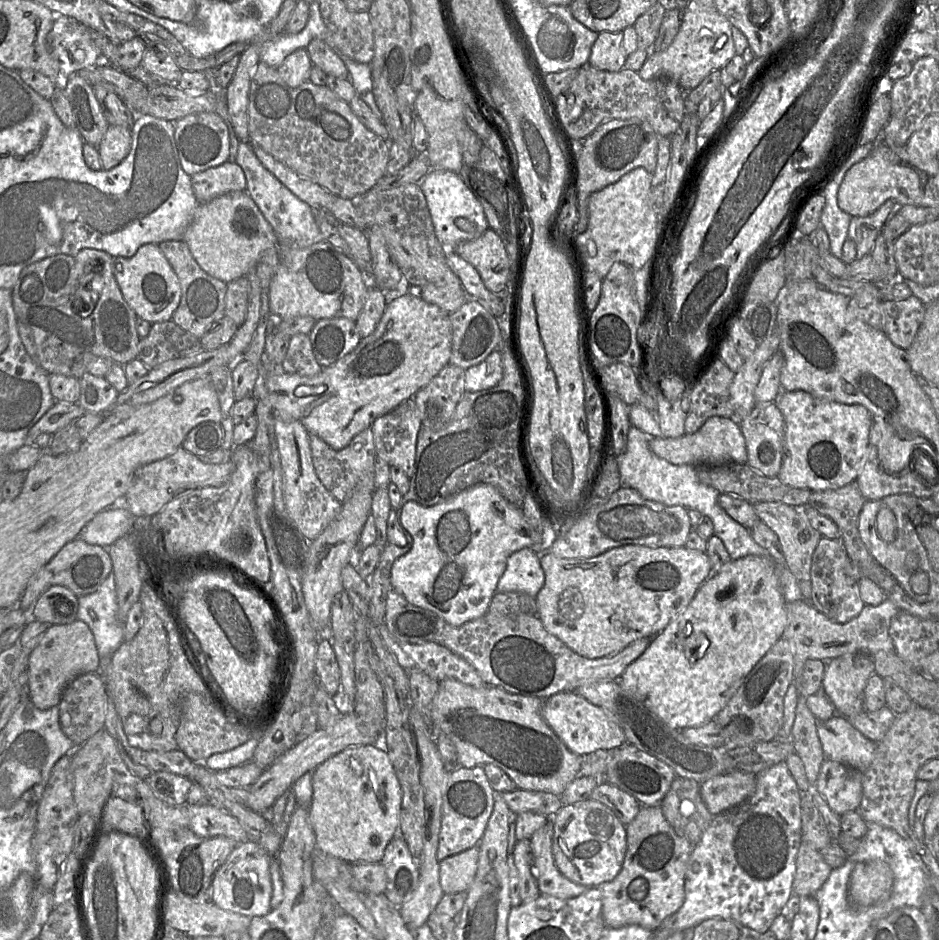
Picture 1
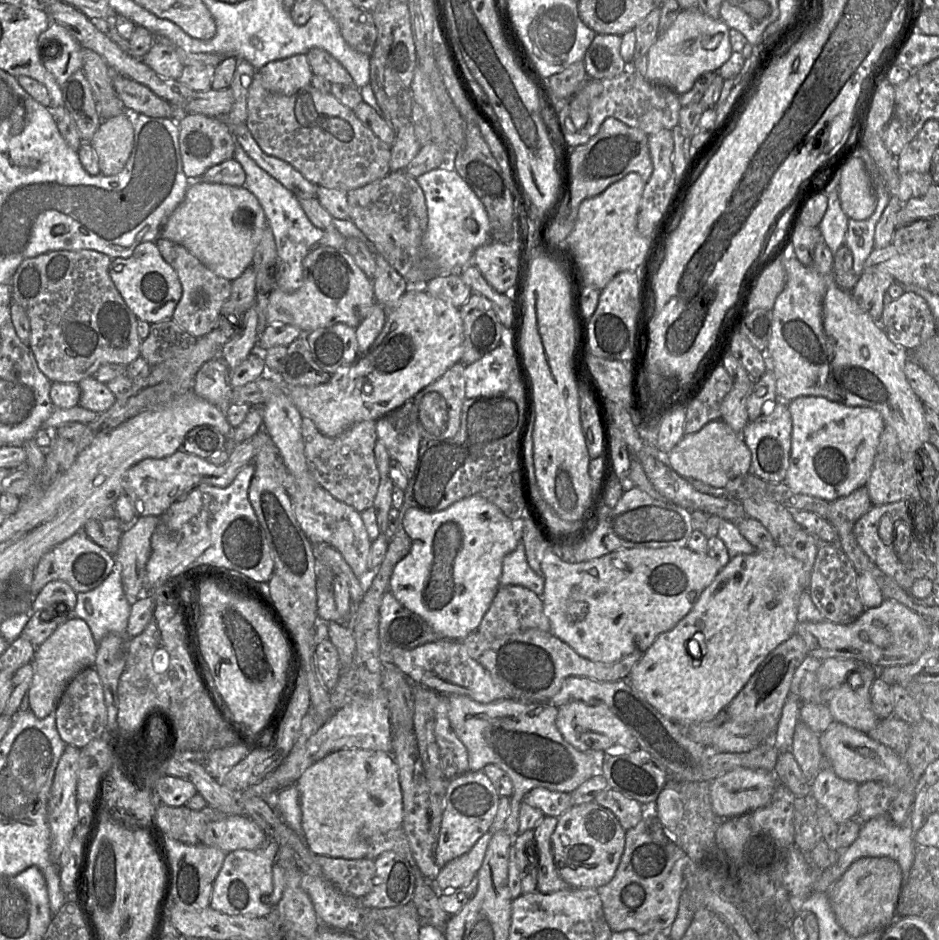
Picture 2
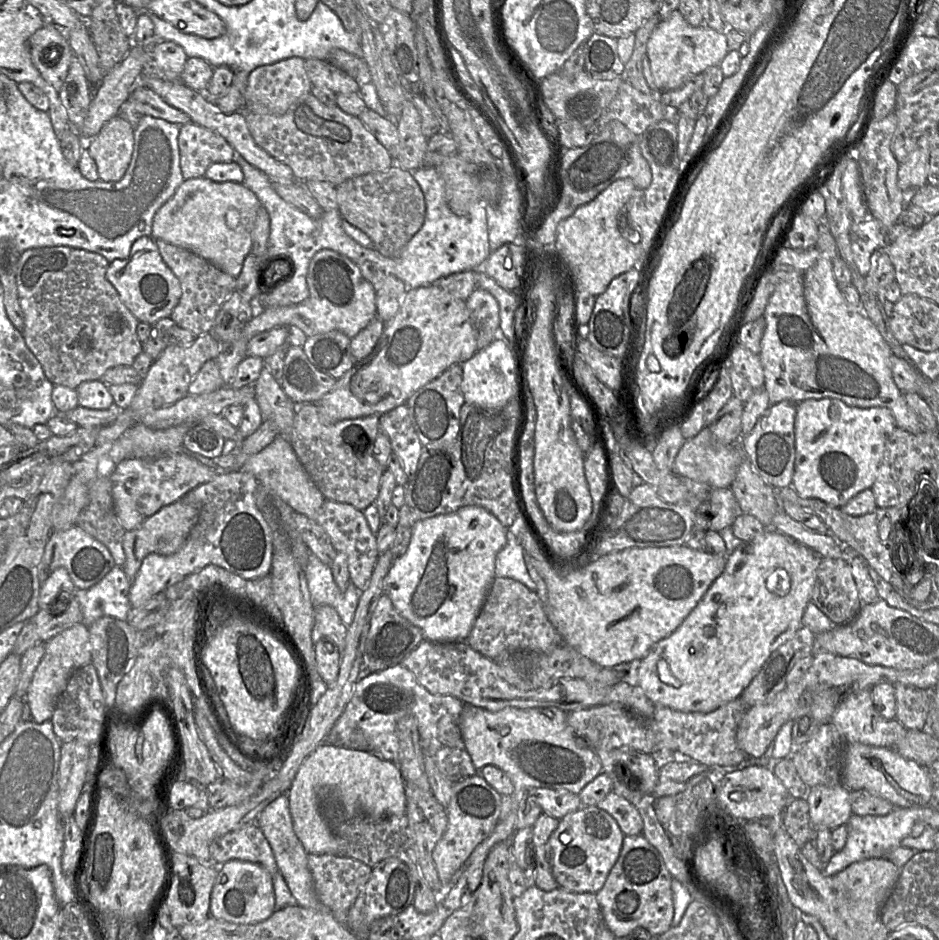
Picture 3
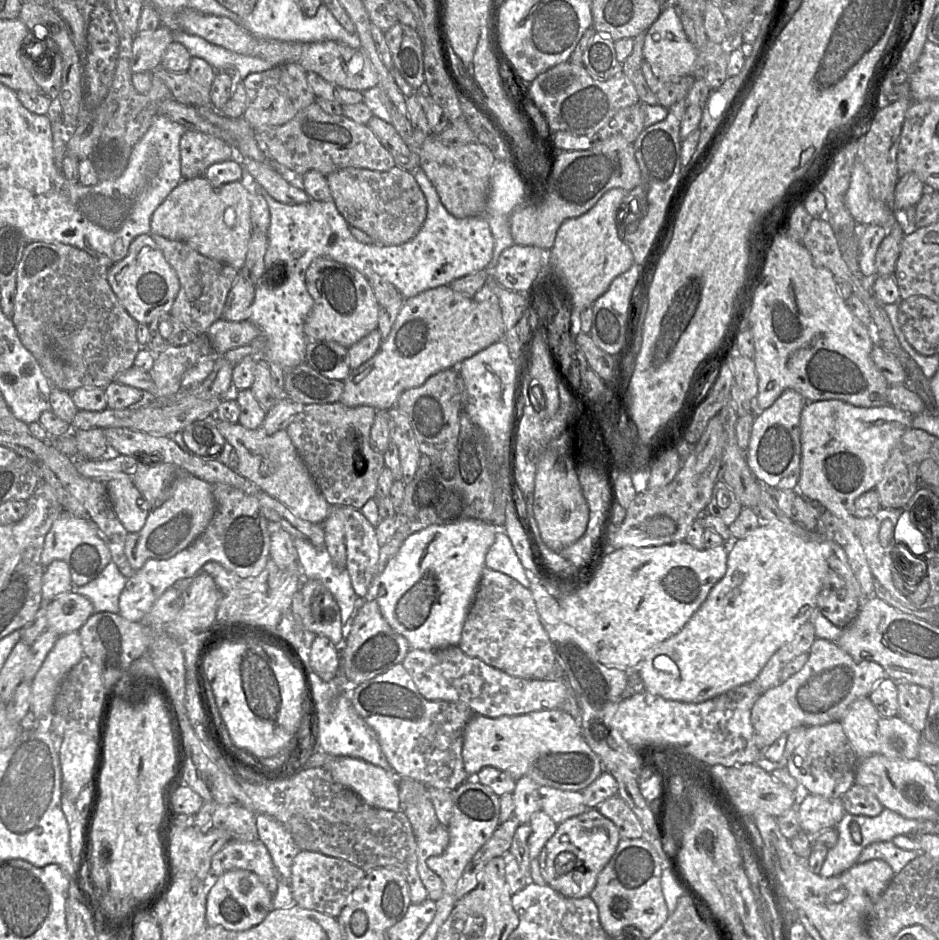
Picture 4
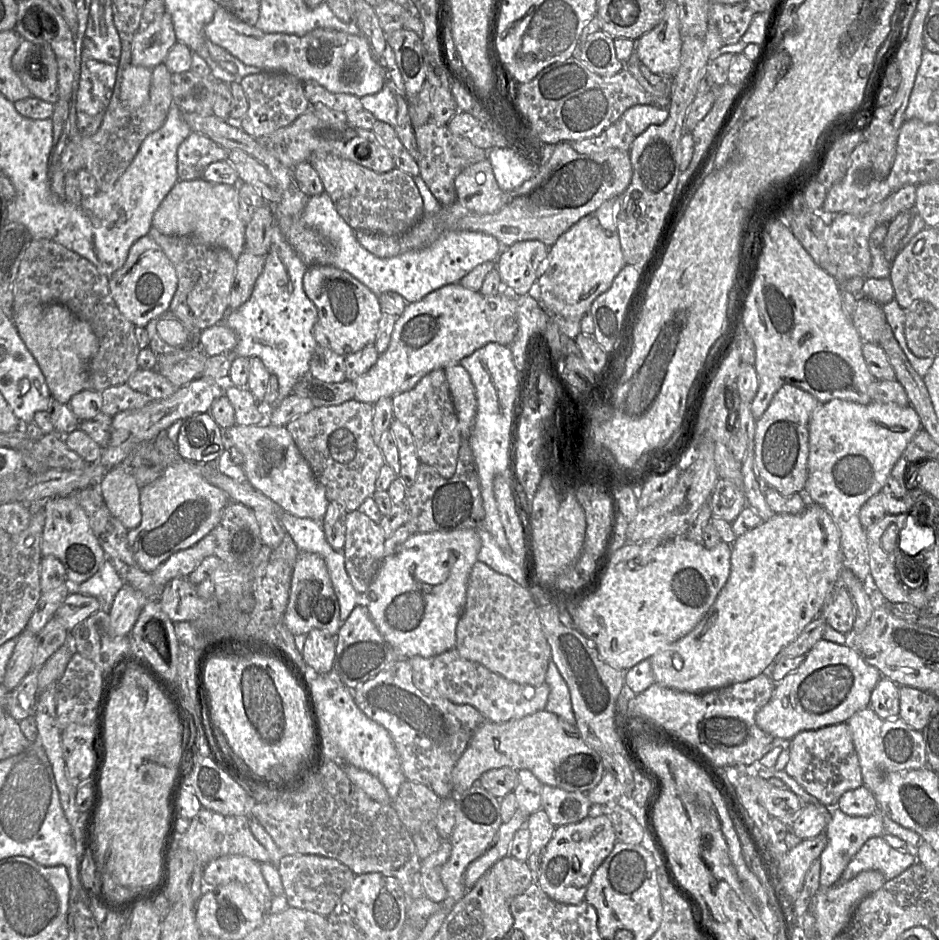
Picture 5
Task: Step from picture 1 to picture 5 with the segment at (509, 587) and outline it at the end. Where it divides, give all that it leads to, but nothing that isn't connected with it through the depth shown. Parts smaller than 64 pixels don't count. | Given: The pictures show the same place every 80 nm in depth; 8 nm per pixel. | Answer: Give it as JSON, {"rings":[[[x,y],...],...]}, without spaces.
{"rings":[[[484,529],[477,530],[482,542],[478,561],[485,563],[500,574],[509,576],[520,585],[530,587],[533,582],[526,578],[522,564],[519,565],[508,557],[487,531]]]}

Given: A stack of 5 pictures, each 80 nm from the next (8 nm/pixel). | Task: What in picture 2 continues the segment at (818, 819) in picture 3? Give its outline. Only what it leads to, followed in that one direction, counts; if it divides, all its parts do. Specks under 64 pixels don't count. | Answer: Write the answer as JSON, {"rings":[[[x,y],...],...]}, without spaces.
{"rings":[[[824,766],[810,787],[818,806],[827,810],[839,825],[858,814],[859,784],[839,778],[829,766]]]}

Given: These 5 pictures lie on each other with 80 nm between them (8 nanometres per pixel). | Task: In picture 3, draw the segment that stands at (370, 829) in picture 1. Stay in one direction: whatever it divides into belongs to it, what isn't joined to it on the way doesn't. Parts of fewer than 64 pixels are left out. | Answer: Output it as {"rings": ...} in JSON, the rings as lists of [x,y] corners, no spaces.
{"rings":[[[324,742],[303,761],[287,792],[293,830],[307,854],[340,855],[340,842],[326,821],[326,808],[321,809],[319,804],[318,788],[321,787],[329,787],[335,793],[341,808],[347,815],[364,813],[369,816],[402,816],[406,811],[405,783],[397,762],[384,760],[369,751],[350,749]]]}

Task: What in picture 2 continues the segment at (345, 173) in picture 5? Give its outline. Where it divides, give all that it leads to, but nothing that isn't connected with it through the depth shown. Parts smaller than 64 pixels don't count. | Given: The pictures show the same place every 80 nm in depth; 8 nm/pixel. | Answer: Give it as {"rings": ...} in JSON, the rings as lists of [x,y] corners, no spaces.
{"rings":[[[404,170],[347,192],[349,219],[365,234],[374,251],[381,254],[409,285],[423,286],[439,276],[438,265],[422,249],[428,214],[424,193],[416,179]]]}

